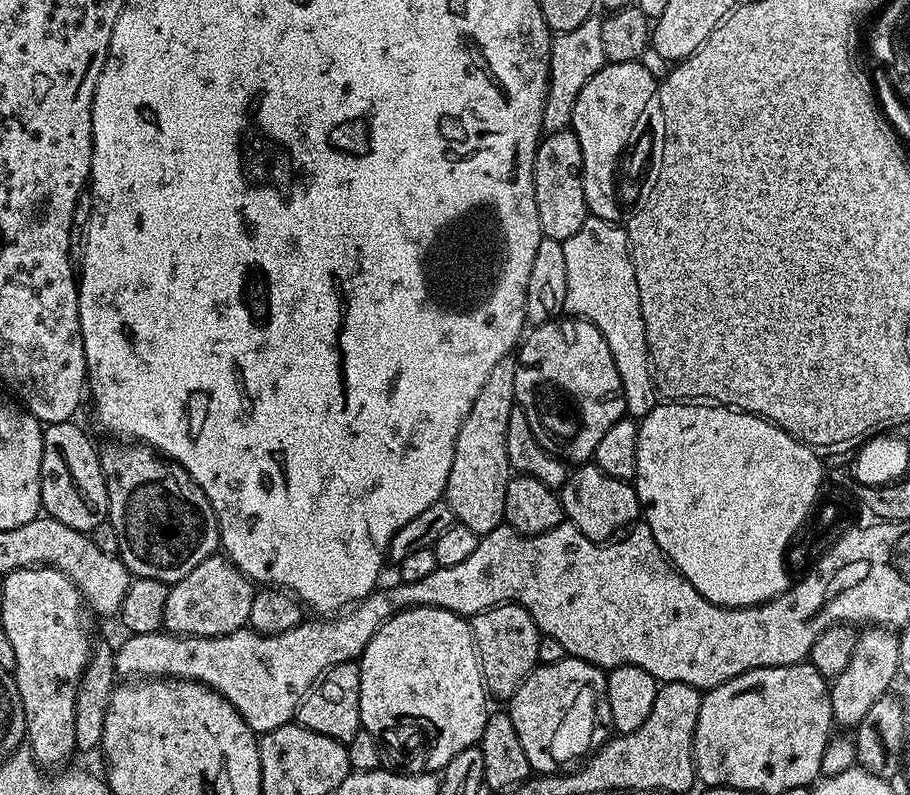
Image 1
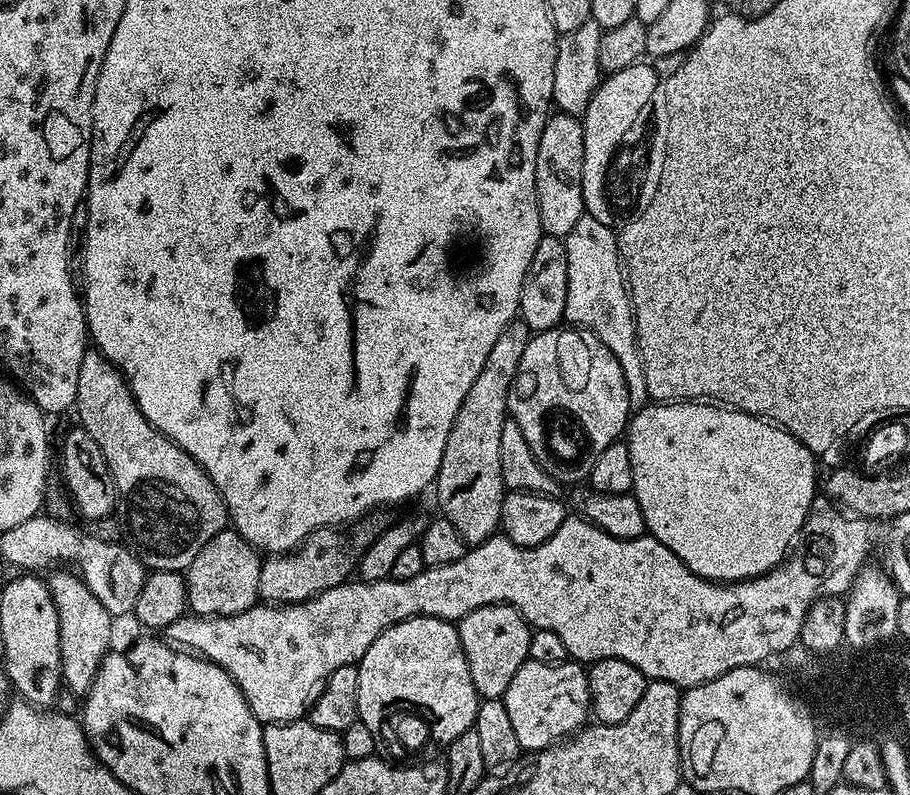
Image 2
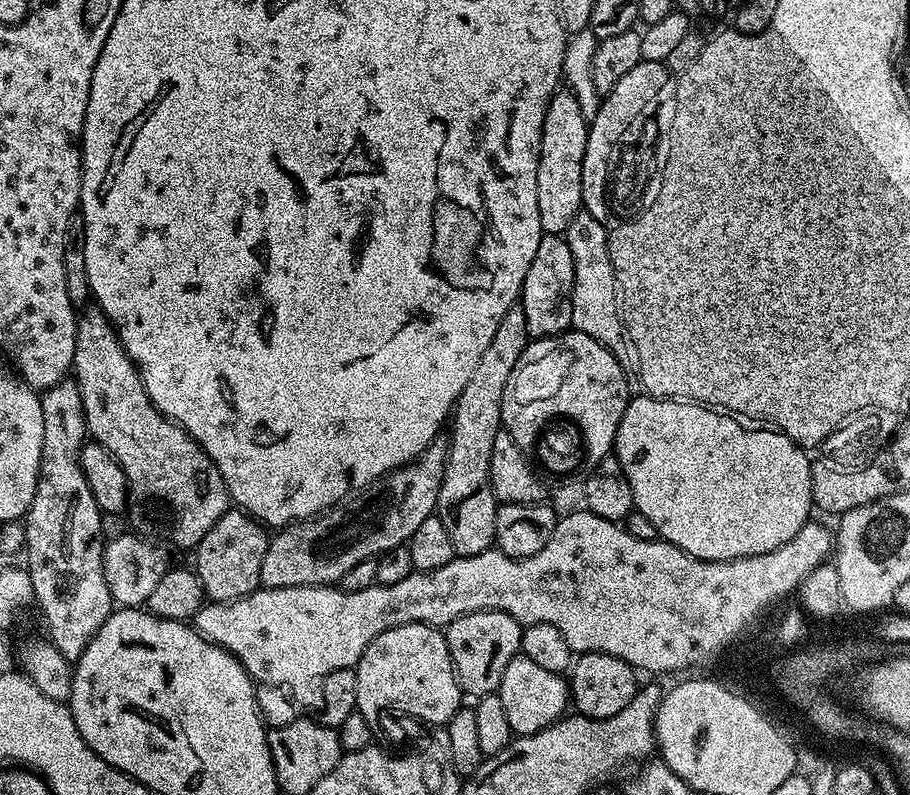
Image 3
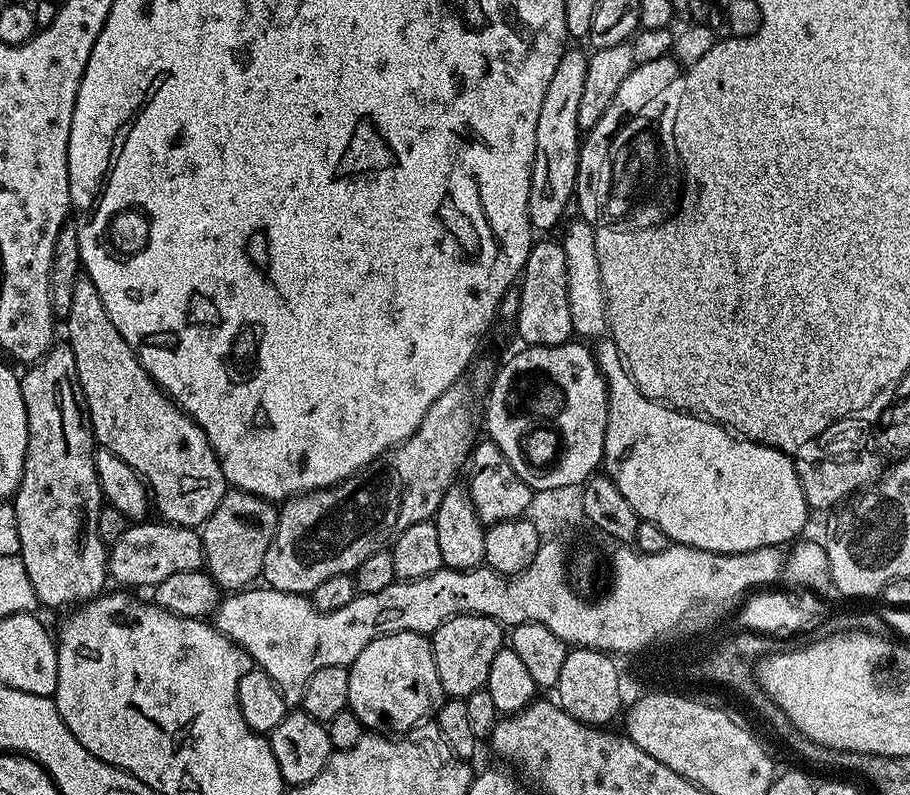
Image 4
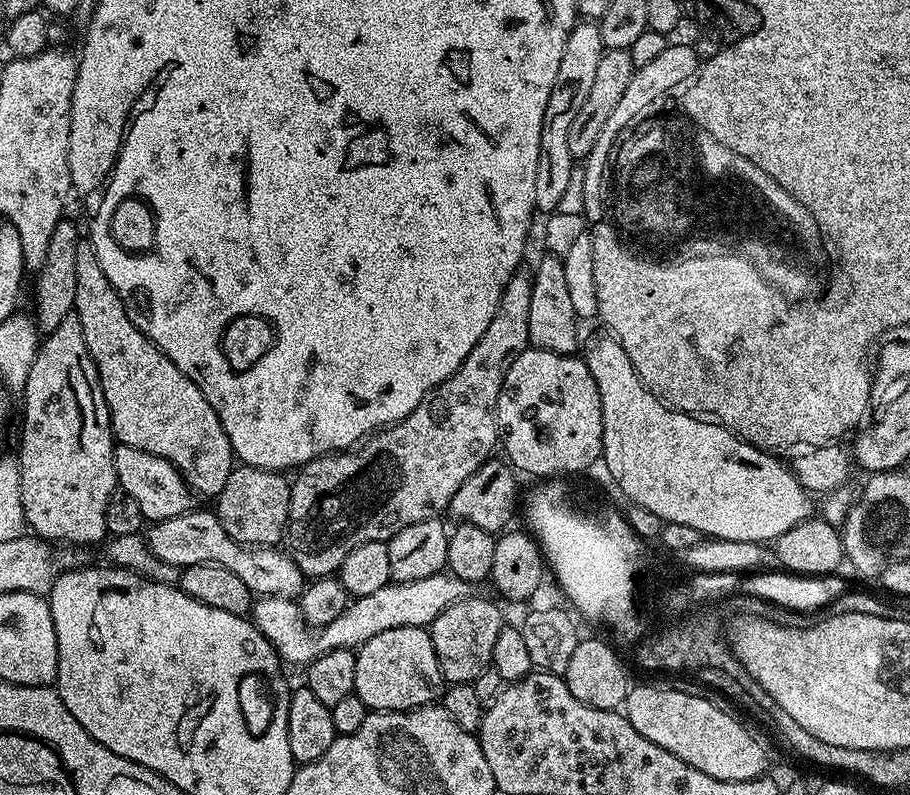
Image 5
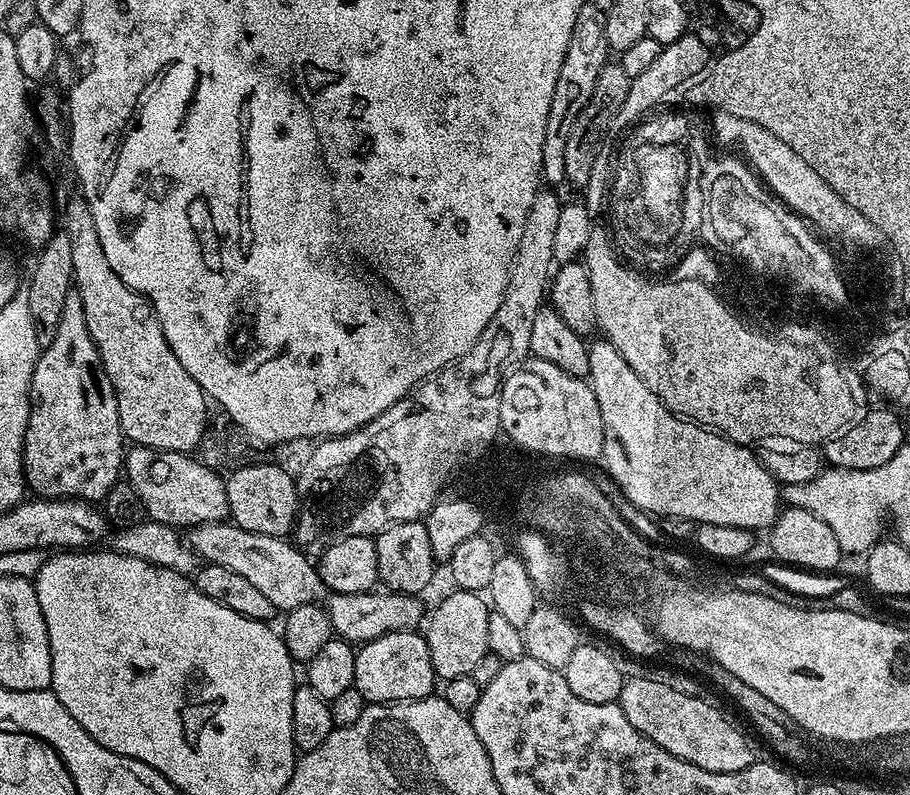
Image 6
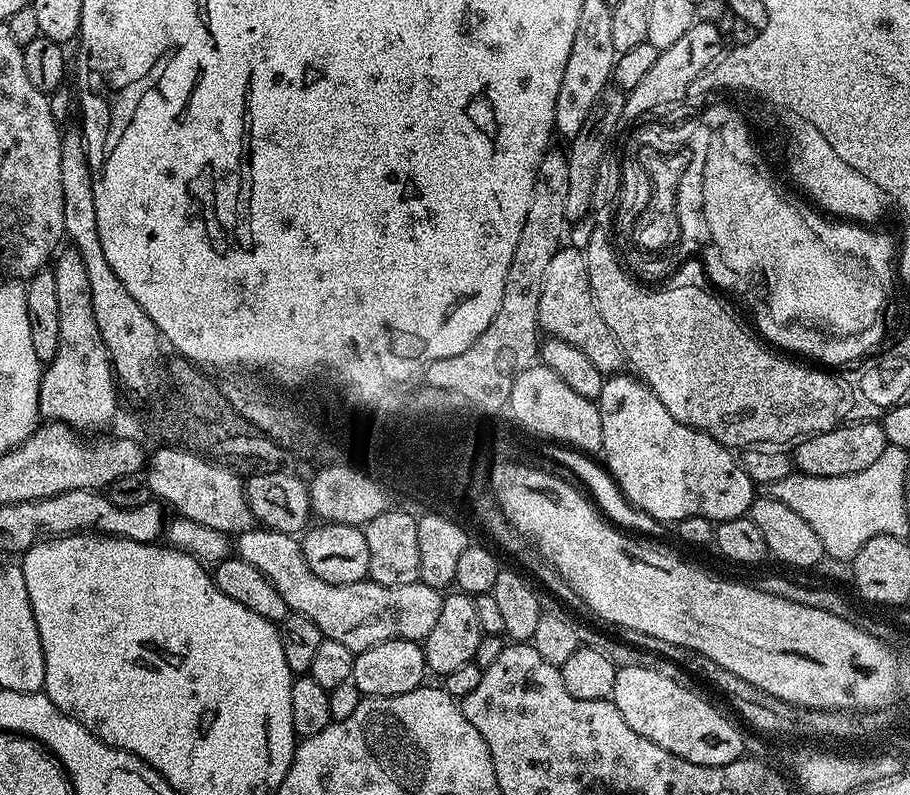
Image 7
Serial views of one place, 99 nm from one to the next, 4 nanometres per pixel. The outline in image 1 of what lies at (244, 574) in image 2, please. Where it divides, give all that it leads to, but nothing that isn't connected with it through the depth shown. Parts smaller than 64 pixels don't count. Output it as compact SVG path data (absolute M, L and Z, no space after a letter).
M223 554L207 556L186 578L168 589L163 627L178 636L221 636L237 632L250 618L250 602L254 602L257 589L253 581L238 570Z

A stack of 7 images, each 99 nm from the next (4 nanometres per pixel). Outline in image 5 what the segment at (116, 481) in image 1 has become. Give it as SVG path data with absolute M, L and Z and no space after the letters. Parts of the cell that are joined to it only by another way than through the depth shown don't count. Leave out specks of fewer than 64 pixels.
M81 242L78 254L74 258L74 274L78 278L78 286L74 290L74 302L78 322L82 322L82 338L86 338L86 350L90 350L90 358L98 370L98 378L102 386L102 394L106 398L106 406L112 423L112 434L116 444L134 446L138 450L146 450L146 454L158 454L158 458L166 458L175 466L193 493L209 498L220 495L222 486L226 486L226 478L230 478L234 467L234 453L226 430L214 410L214 406L198 390L198 386L158 345L148 337L147 331L140 328L128 317L124 309L121 293L114 290L106 274L102 274L102 266L98 266L98 258L94 254L91 243Z

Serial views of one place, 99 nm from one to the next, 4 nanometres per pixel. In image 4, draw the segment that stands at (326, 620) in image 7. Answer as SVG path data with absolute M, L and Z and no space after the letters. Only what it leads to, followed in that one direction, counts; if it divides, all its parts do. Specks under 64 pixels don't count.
M159 522L160 524L148 523L133 523L126 530L126 534L122 534L122 538L118 538L110 545L108 570L111 579L113 581L116 579L120 583L117 585L149 584L149 586L155 586L161 584L166 578L170 578L170 574L182 574L186 570L198 572L205 567L204 542L201 533L197 529L187 528L182 524L170 524L167 522Z

